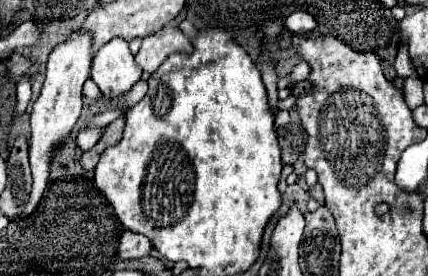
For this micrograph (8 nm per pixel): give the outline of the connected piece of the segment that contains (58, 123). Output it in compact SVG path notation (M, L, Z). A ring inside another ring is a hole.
M69 33L69 39L59 43L49 59L47 59L47 71L45 71L45 83L41 89L39 99L33 103L31 111L31 139L29 139L29 161L31 161L31 171L33 171L33 189L29 195L29 201L19 213L19 219L31 215L35 207L39 205L39 199L43 197L43 191L49 181L49 171L51 171L51 159L57 147L65 145L67 137L71 135L79 115L81 115L81 89L83 83L89 79L91 71L91 37L85 33Z

